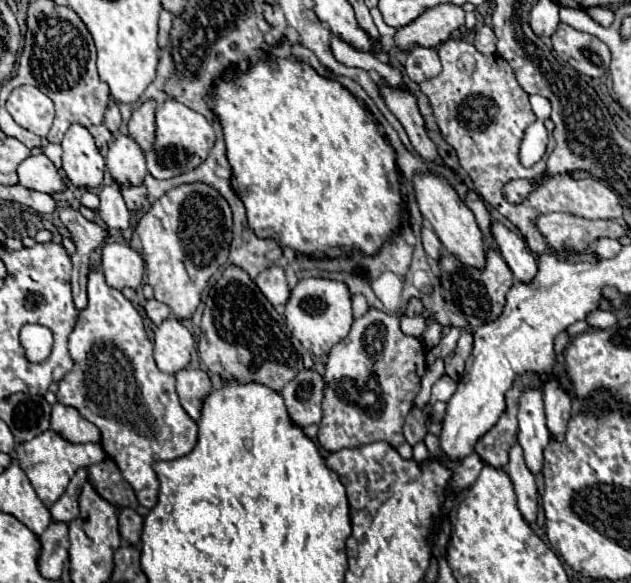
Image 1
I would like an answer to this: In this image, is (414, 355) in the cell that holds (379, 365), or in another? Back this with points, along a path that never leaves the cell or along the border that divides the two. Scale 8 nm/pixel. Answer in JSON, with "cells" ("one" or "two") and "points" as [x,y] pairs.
{"cells":"one","points":[[401,360]]}

